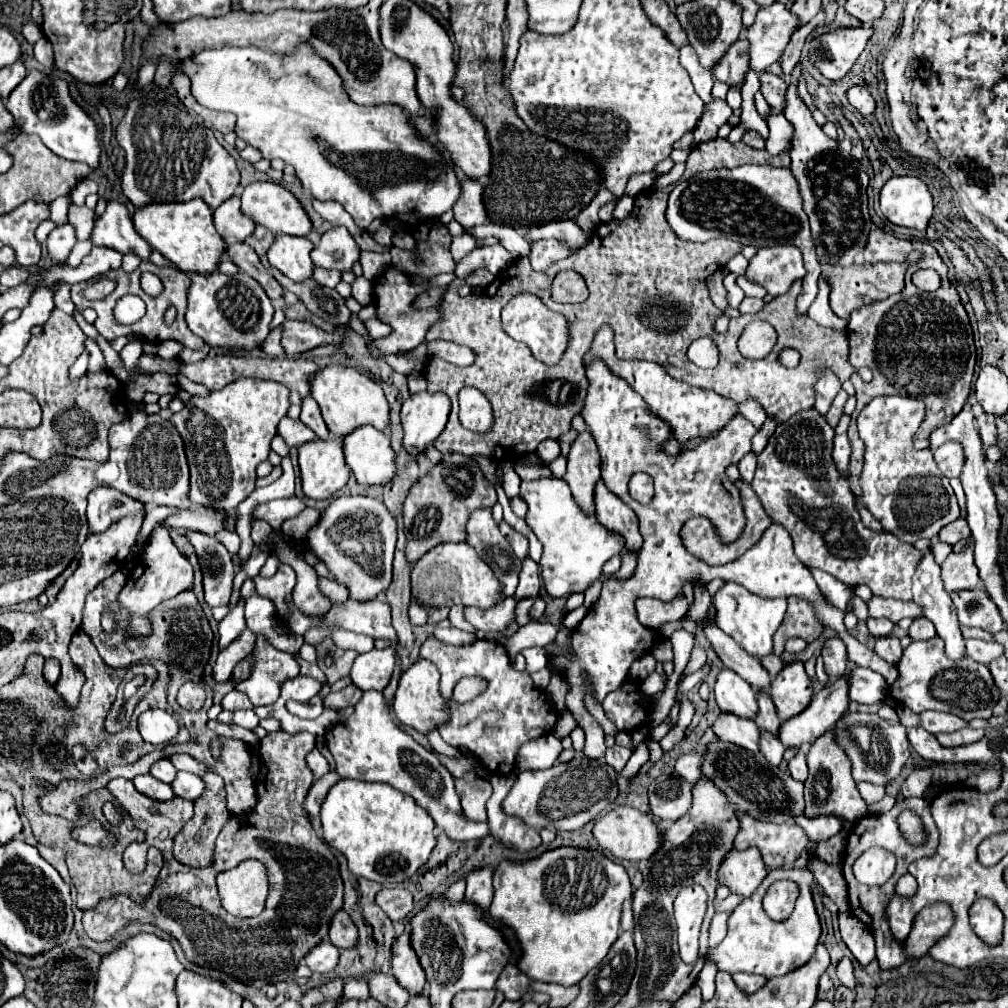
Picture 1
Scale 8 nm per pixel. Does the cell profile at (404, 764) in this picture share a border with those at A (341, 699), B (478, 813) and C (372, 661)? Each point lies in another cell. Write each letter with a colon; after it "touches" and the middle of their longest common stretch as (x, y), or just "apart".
A: touches (359, 699)
B: touches (461, 805)
C: touches (372, 689)

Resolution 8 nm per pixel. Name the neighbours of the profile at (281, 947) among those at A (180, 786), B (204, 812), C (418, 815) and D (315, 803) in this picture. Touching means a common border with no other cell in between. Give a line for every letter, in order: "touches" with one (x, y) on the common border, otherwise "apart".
A: touches (185, 799)
B: touches (213, 844)
C: touches (326, 843)
D: touches (305, 799)

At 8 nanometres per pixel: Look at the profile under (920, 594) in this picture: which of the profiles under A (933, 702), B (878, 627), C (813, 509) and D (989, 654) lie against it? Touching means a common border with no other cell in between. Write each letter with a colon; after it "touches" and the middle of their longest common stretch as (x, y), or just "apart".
A: touches (946, 652)
B: apart
C: touches (912, 576)
D: touches (965, 646)

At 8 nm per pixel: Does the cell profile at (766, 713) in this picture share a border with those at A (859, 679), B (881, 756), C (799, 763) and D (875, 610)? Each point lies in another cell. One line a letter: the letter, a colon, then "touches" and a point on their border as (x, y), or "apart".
A: apart
B: apart
C: apart
D: apart

